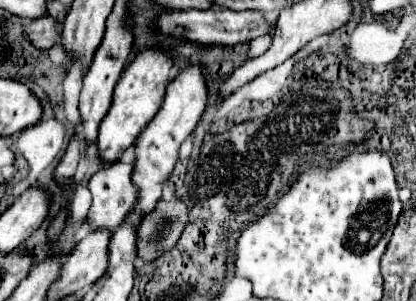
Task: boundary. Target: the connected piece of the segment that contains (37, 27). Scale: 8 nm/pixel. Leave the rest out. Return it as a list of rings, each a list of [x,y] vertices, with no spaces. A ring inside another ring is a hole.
[[[40,17],[26,25],[24,37],[28,37],[38,49],[50,49],[60,43],[62,29],[58,29],[58,25],[50,21],[50,17]]]

